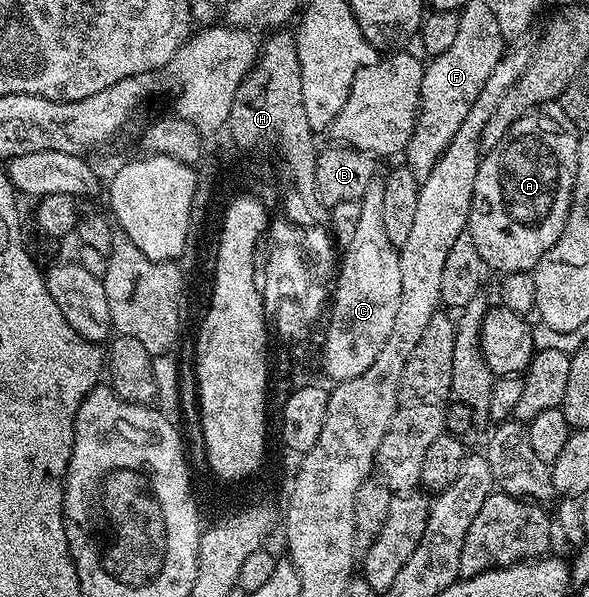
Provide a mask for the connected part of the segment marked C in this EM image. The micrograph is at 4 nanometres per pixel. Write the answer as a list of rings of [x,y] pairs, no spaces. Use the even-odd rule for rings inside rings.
[[[376,179],[362,197],[360,223],[352,243],[344,247],[342,266],[336,275],[342,278],[338,308],[334,308],[334,325],[327,331],[320,358],[321,371],[330,370],[342,381],[364,375],[368,367],[380,355],[380,347],[392,335],[392,323],[396,319],[396,307],[400,307],[400,259],[399,246],[392,244],[384,232],[384,187]]]

